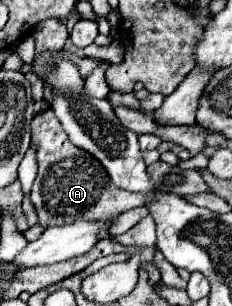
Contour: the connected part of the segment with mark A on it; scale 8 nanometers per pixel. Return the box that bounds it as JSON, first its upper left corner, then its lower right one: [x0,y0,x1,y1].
[31,110,145,228]

